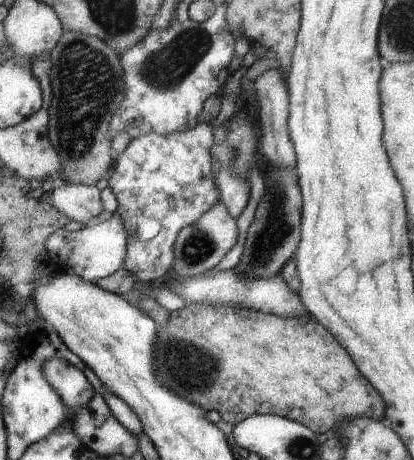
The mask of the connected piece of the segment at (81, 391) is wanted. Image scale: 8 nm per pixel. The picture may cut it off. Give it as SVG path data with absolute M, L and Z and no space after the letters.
M47 358L43 362L42 372L68 409L84 407L93 395L93 388L82 372L59 358Z

